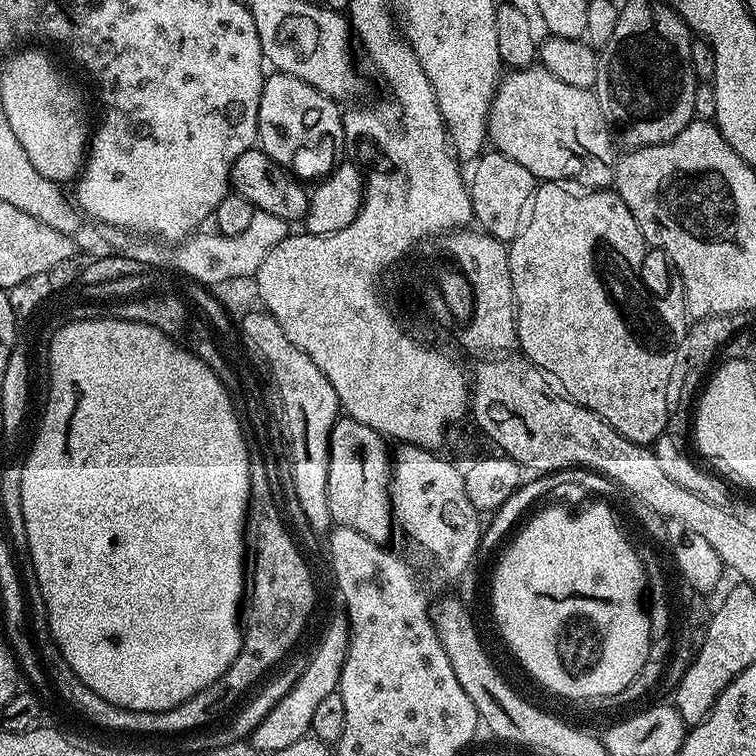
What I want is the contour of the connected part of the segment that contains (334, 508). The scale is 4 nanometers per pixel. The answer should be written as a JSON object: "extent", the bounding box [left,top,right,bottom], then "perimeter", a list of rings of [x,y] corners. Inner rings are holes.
{"extent":[326,415,394,545],"perimeter":[[[341,415],[330,430],[328,453],[330,466],[326,478],[326,498],[330,498],[330,514],[337,525],[352,528],[376,544],[387,545],[394,532],[392,510],[392,462],[389,441],[370,426],[362,426],[354,418]]]}

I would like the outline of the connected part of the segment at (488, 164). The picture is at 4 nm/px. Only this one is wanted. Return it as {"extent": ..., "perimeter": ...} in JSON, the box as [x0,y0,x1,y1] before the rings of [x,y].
{"extent":[467,150,538,242],"perimeter":[[[495,150],[485,151],[475,164],[476,169],[472,176],[470,172],[467,181],[475,223],[496,240],[511,242],[520,233],[538,181],[530,174],[530,170],[526,170],[526,166],[521,166],[514,162],[514,158],[506,158],[506,154]]]}

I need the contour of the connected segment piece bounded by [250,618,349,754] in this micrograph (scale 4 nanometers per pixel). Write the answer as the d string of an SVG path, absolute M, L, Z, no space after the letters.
M332 620L328 624L328 629L324 632L324 637L320 640L320 645L312 652L312 657L308 660L308 665L296 677L296 685L289 690L286 698L262 718L262 722L252 731L250 743L264 754L270 754L274 750L286 750L286 746L294 746L294 742L305 739L311 733L314 709L317 708L322 698L326 694L337 691L340 686L340 675L342 666L346 662L348 653L348 621Z

